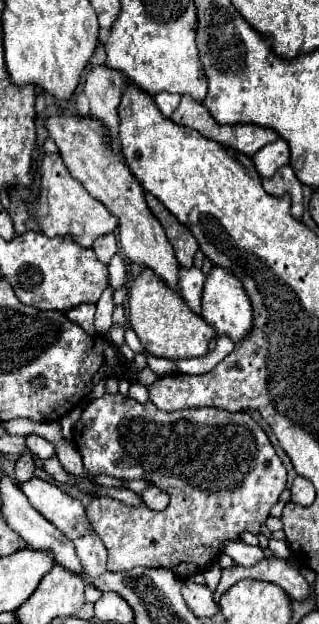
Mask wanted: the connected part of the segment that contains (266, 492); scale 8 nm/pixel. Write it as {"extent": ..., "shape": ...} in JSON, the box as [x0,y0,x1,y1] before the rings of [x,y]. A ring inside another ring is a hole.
{"extent":[74,393,286,579],"shape":[[[120,393],[94,399],[82,411],[74,427],[74,443],[84,457],[90,479],[110,475],[118,479],[144,479],[170,493],[168,509],[154,515],[138,515],[132,521],[90,521],[108,551],[108,571],[130,571],[132,567],[166,567],[186,579],[210,565],[222,551],[226,539],[238,539],[242,531],[258,533],[270,509],[286,489],[286,467],[276,455],[262,427],[248,413],[228,413],[214,407],[180,409],[164,413],[154,403],[138,403]]]}

